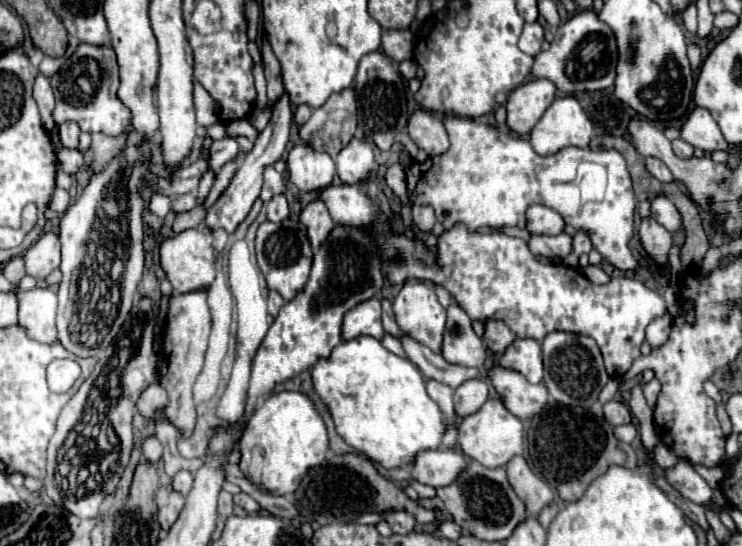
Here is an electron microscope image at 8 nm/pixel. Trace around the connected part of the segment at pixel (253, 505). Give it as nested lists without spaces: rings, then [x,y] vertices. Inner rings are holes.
[[[240,492],[240,494],[234,496],[234,504],[240,506],[240,508],[244,508],[246,512],[260,512],[260,510],[262,510],[260,504],[258,504],[252,496],[248,496],[248,494],[244,494],[244,492]]]

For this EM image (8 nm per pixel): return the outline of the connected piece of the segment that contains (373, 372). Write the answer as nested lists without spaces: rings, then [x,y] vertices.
[[[358,336],[352,340],[340,342],[328,358],[318,358],[312,366],[312,386],[314,392],[326,404],[336,432],[350,444],[354,450],[366,454],[370,460],[380,462],[384,468],[408,466],[414,462],[416,452],[420,450],[436,450],[442,442],[444,424],[438,406],[426,394],[424,376],[416,364],[408,358],[400,358],[388,352],[376,338]]]

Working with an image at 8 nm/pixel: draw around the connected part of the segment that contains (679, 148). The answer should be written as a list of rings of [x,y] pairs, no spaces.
[[[672,140],[672,148],[674,148],[674,154],[678,158],[684,158],[684,160],[688,160],[694,154],[694,146],[684,142],[684,140]]]

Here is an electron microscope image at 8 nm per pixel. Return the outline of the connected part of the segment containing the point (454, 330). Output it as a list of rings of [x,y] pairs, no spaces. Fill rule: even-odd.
[[[454,304],[448,308],[448,320],[440,354],[450,364],[474,366],[474,368],[482,368],[486,360],[486,348],[482,340],[474,334],[472,320],[462,308]]]

